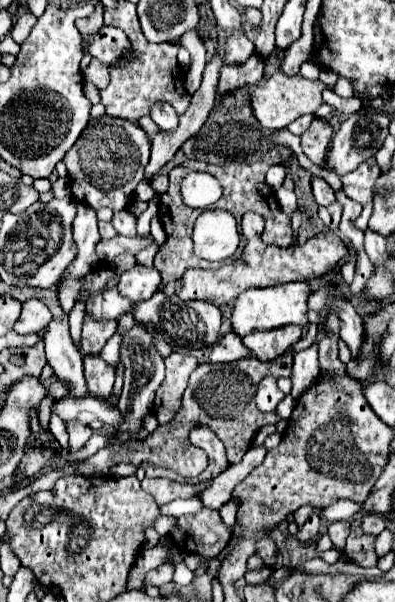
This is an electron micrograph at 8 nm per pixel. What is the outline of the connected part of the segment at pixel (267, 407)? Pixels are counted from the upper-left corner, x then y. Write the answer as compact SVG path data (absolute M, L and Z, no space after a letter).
M265 377L265 379L259 383L255 401L261 411L275 411L277 405L283 401L283 397L285 397L285 395L279 391L277 379L275 379L275 377Z

